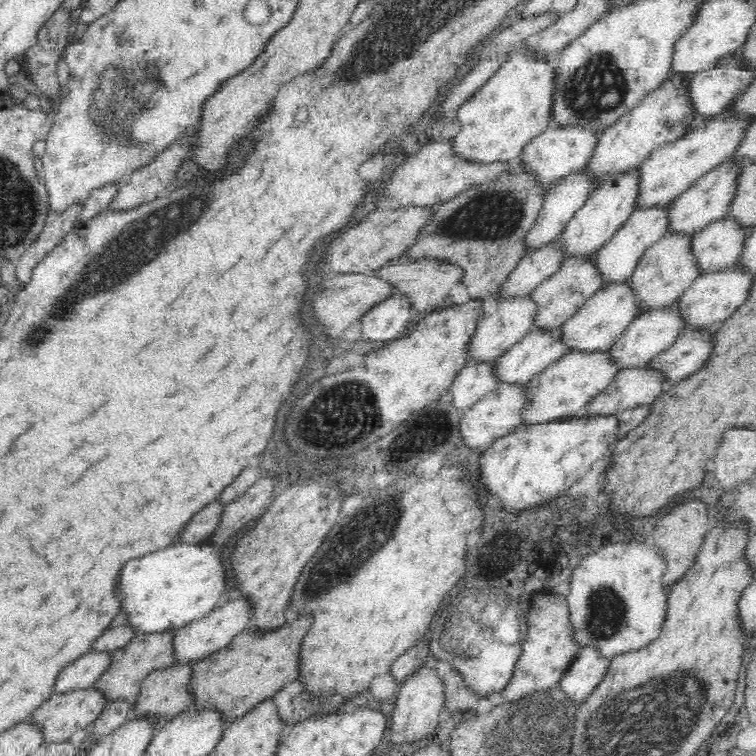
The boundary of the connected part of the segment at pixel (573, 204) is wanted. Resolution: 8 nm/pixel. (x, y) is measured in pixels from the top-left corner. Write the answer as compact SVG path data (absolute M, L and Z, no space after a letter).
M576 172L564 182L552 188L539 208L532 228L523 238L523 252L534 252L554 242L565 228L570 217L586 202L594 192L593 182L581 172Z

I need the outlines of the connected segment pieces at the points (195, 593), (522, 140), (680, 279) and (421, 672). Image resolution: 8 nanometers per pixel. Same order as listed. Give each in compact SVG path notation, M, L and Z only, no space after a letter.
M207 543L172 544L126 562L114 584L114 598L127 626L136 635L173 632L208 614L228 591L221 558L220 548Z
M519 45L508 53L506 62L455 112L460 132L450 139L454 156L472 164L496 164L518 159L522 149L549 124L551 94L553 91L552 62L536 58L533 50L523 50Z
M667 233L657 244L646 250L636 271L629 278L628 285L636 300L637 314L644 315L662 308L672 308L682 292L700 275L690 255L692 237L682 237Z
M418 664L416 671L402 682L396 691L397 698L392 706L388 728L392 734L400 734L403 744L412 744L427 738L439 724L444 702L443 684L436 669Z

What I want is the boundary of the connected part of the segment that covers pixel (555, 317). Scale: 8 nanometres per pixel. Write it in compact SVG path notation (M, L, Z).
M589 258L564 259L560 270L543 280L529 295L530 301L536 306L533 326L544 332L558 329L601 288L601 278L594 271Z

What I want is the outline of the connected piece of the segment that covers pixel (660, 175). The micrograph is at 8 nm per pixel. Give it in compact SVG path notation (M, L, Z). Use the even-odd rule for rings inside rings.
M723 113L710 119L696 119L687 131L676 140L662 143L649 152L637 166L636 198L633 208L665 208L679 194L690 188L701 176L719 164L726 163L735 151L747 124L752 120L748 116L723 116Z

